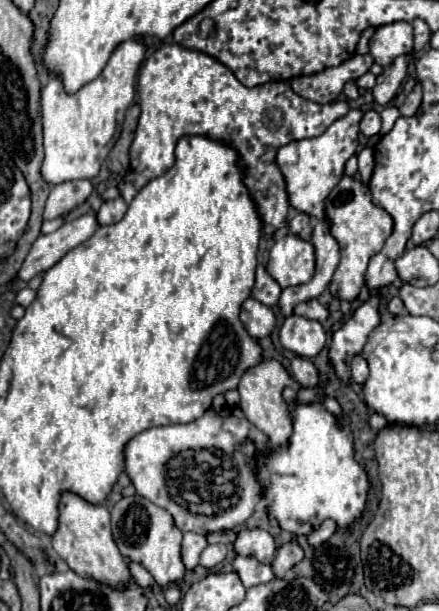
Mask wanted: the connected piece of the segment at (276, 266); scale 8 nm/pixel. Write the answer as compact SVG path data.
M292 233L278 237L270 249L266 269L282 289L308 283L314 275L314 245Z

